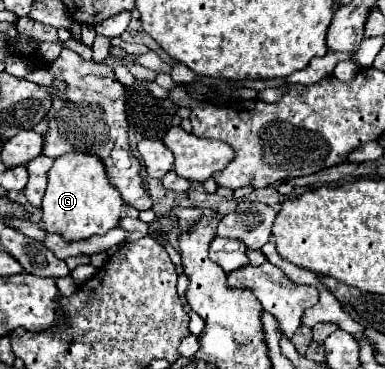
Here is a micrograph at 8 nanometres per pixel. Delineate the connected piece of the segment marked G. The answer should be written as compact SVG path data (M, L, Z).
M67 153L55 159L49 171L47 191L43 195L43 229L47 233L57 233L65 241L81 241L93 235L105 235L115 229L121 219L123 199L119 191L111 189L103 163L97 157L85 153Z

